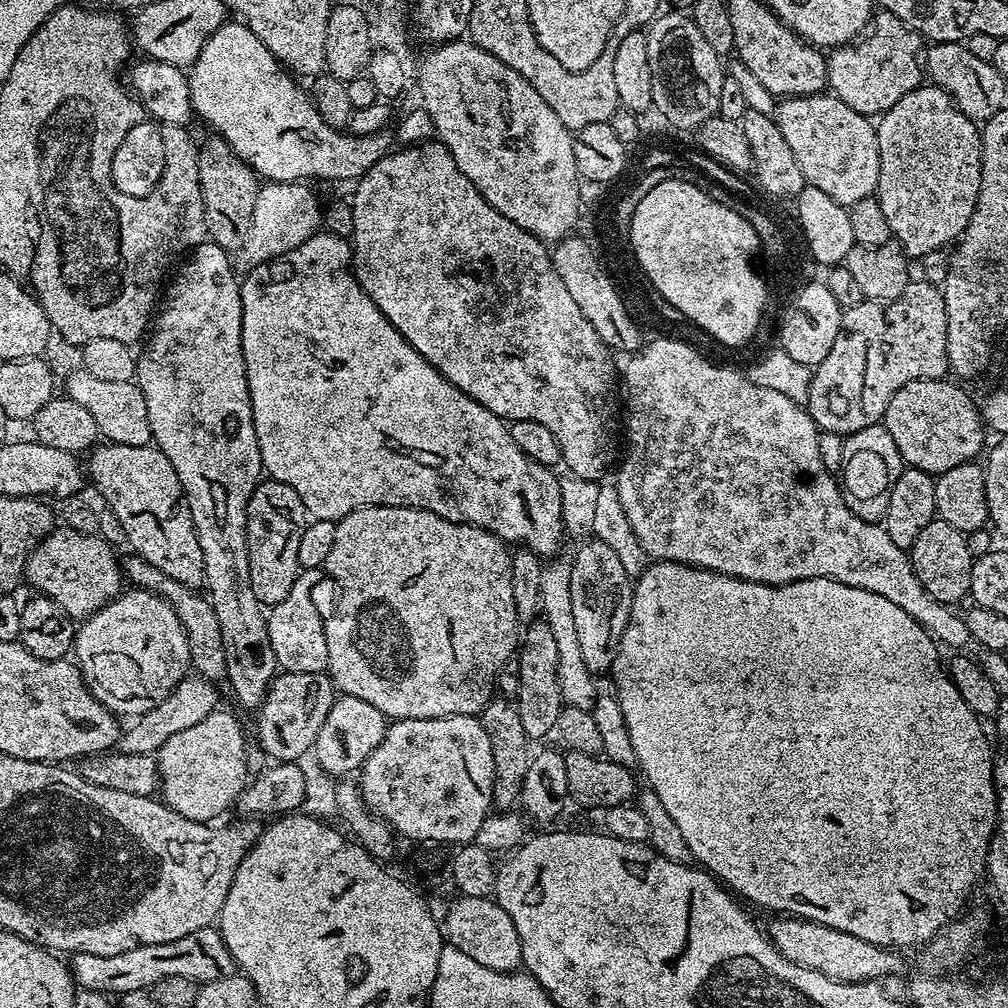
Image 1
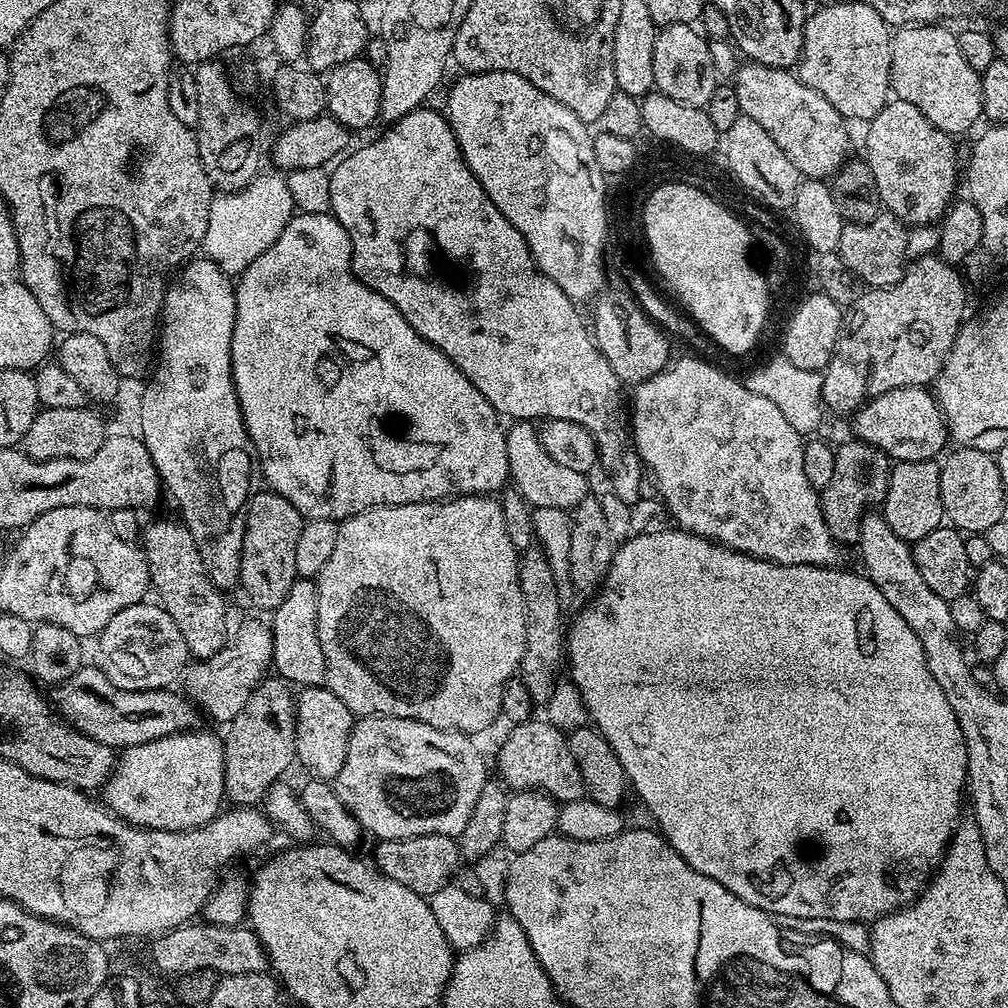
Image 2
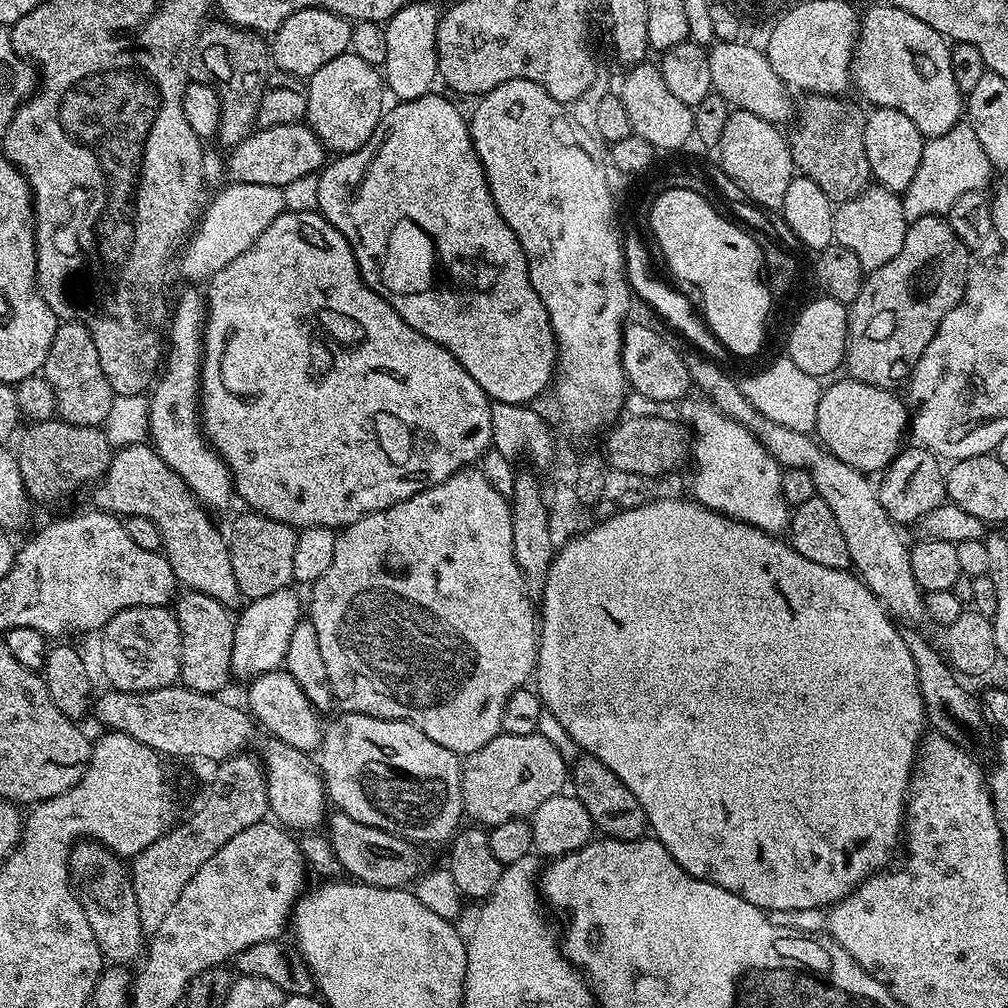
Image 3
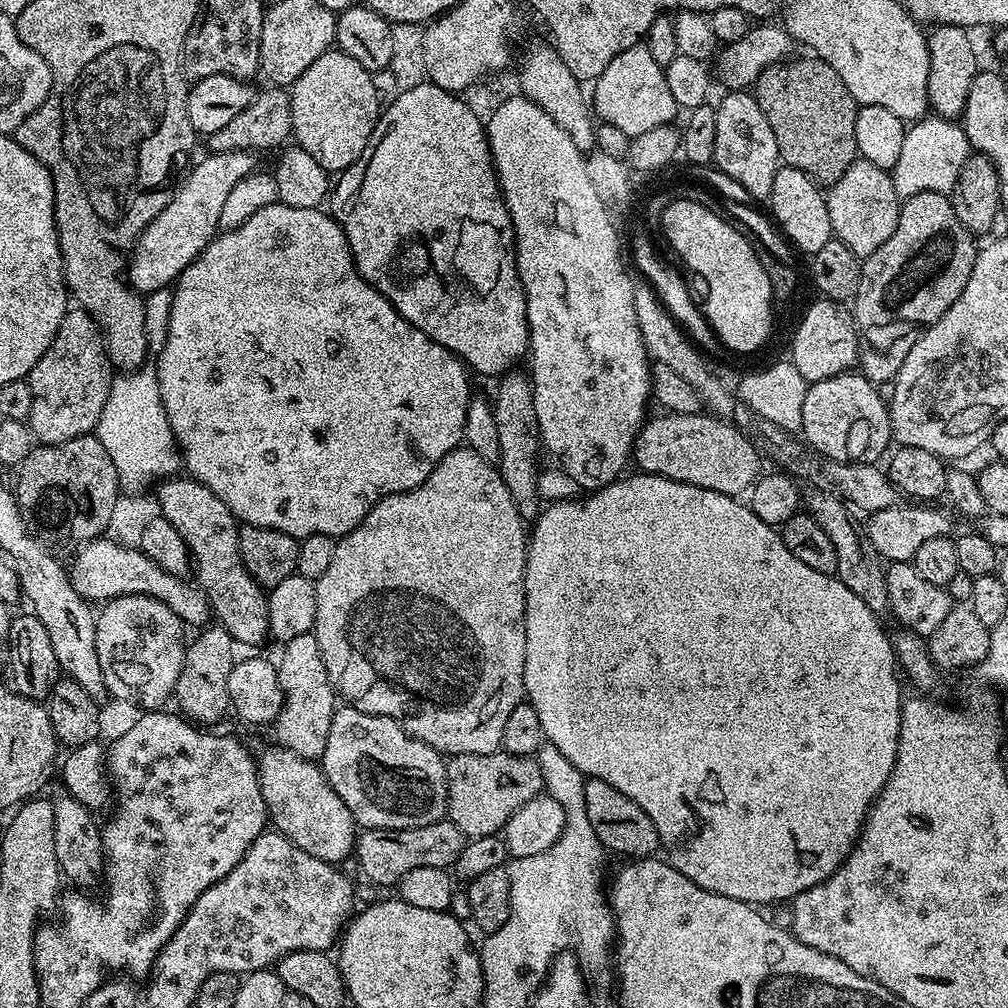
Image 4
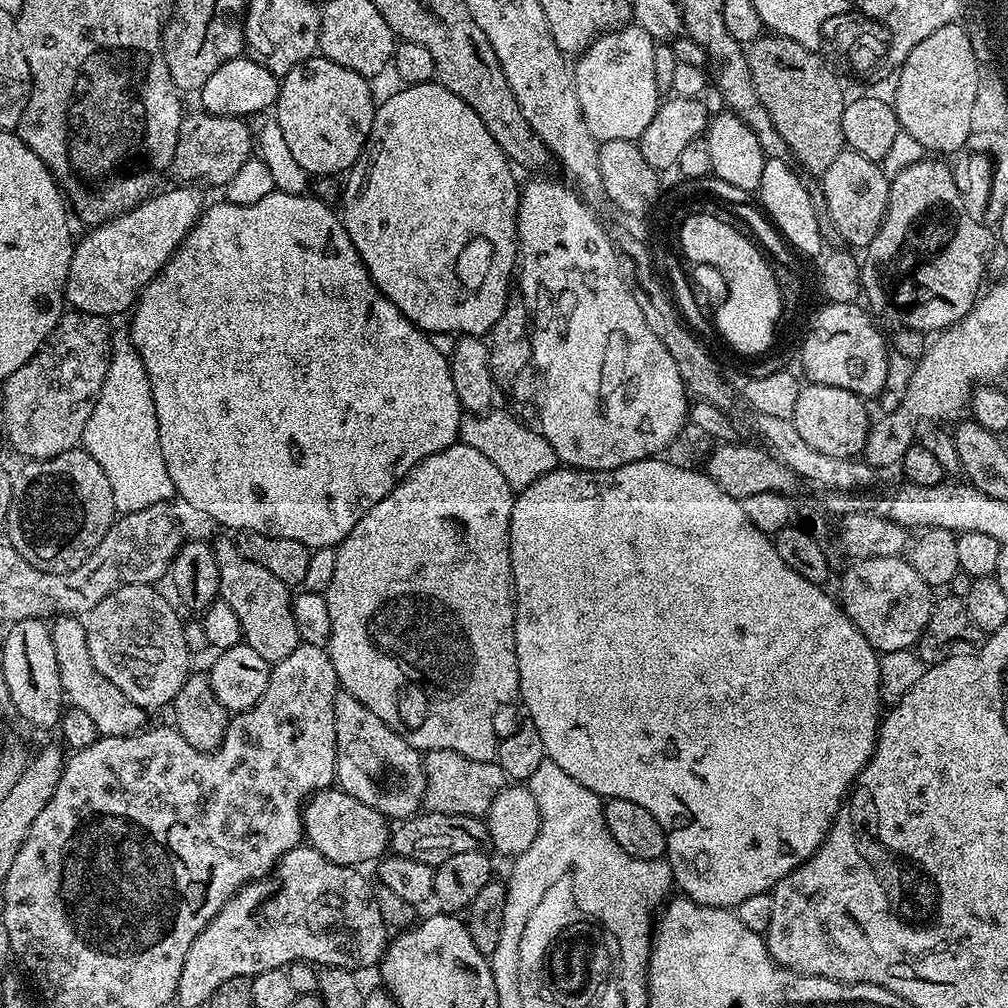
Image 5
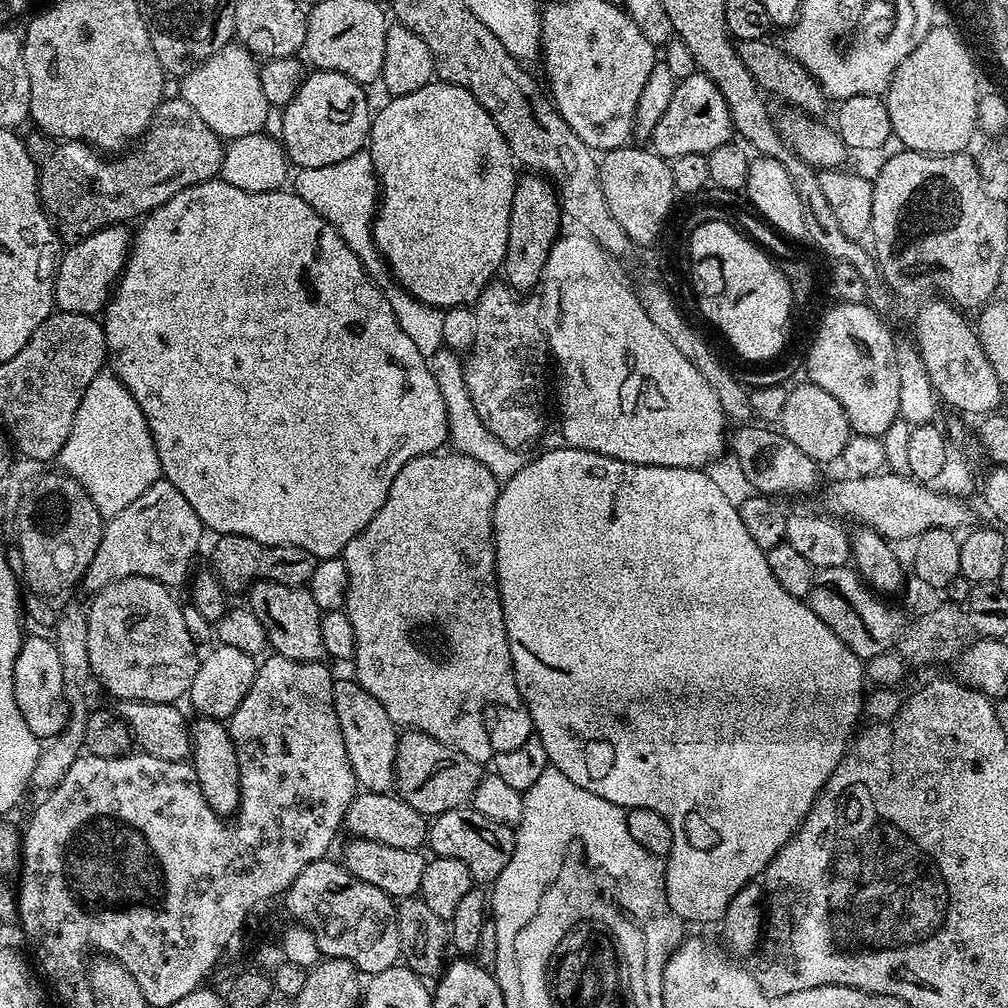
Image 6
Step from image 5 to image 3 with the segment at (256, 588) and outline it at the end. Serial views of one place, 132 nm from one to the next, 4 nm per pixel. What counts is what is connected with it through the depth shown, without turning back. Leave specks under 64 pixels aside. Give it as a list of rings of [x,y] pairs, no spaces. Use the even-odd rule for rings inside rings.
[[[151,443],[127,444],[124,448],[116,448],[110,466],[105,470],[98,487],[100,489],[92,496],[93,502],[96,503],[93,505],[104,510],[111,510],[121,518],[141,515],[152,521],[160,535],[163,555],[167,556],[172,572],[185,589],[210,594],[210,598],[226,606],[241,603],[238,582],[234,582],[234,566],[230,566],[225,533],[216,529],[215,522],[208,517],[211,516],[209,509],[197,500],[195,494],[186,486],[186,482],[182,482],[180,475],[157,454]]]

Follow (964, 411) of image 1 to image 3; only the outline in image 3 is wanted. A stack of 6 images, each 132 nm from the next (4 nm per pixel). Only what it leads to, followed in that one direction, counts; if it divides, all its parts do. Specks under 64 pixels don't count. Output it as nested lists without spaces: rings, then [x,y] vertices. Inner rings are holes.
[[[833,379],[833,384],[821,391],[815,435],[824,448],[848,466],[865,474],[879,473],[902,450],[904,432],[906,436],[910,428],[909,405],[903,400],[904,405],[895,391],[843,379]]]

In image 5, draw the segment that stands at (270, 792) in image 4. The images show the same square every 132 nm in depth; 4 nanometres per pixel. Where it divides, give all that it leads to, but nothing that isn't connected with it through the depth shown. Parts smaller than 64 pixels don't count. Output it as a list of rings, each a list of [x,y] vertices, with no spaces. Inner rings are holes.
[[[339,787],[325,788],[323,792],[317,792],[315,796],[310,797],[307,804],[304,805],[302,815],[307,843],[330,862],[364,866],[360,864],[366,863],[367,860],[379,861],[389,851],[392,828],[388,817],[374,810],[374,806],[366,806],[366,802],[358,802],[358,798],[346,794]]]

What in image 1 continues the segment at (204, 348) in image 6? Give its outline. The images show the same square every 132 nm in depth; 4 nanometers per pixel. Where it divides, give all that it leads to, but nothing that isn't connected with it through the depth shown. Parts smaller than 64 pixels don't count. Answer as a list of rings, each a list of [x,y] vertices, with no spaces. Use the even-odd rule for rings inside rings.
[[[321,230],[300,248],[290,250],[265,264],[257,264],[248,277],[240,280],[242,298],[242,350],[246,362],[246,378],[250,386],[252,403],[252,421],[260,447],[260,463],[263,471],[271,479],[290,486],[302,498],[312,520],[335,520],[339,522],[354,510],[390,506],[391,508],[421,508],[438,514],[444,520],[455,524],[473,524],[487,528],[509,546],[523,546],[529,552],[535,552],[541,558],[552,558],[561,551],[560,539],[566,536],[562,514],[561,477],[544,464],[536,464],[510,438],[508,424],[501,420],[486,406],[474,402],[458,386],[454,386],[374,306],[371,298],[364,293],[354,271],[354,249],[347,239],[334,233]]]

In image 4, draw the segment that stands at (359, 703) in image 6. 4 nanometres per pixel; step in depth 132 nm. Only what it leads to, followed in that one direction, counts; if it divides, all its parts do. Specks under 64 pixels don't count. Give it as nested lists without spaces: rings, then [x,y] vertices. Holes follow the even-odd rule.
[[[351,706],[337,707],[330,722],[330,738],[322,757],[322,771],[328,784],[346,802],[361,829],[417,828],[445,819],[448,811],[448,770],[446,760],[426,742],[404,733],[397,720],[366,714]]]

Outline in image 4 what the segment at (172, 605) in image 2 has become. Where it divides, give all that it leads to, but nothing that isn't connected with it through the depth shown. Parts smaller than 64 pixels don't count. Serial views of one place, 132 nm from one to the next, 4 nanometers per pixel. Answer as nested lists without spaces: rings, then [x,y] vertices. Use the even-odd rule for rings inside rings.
[[[219,626],[205,627],[193,636],[196,637],[193,640],[191,637],[190,643],[184,649],[182,674],[178,674],[174,700],[180,703],[179,711],[189,721],[200,726],[212,726],[215,720],[222,719],[230,712],[228,679],[234,663],[234,641],[231,634]]]

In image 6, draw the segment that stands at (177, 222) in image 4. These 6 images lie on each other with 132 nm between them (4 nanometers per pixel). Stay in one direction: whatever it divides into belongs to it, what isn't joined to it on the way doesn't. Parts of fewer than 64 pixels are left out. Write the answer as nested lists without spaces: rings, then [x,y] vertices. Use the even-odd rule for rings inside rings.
[[[111,224],[63,249],[56,271],[55,307],[59,311],[87,316],[103,313],[128,261],[130,232],[126,229],[124,224]]]

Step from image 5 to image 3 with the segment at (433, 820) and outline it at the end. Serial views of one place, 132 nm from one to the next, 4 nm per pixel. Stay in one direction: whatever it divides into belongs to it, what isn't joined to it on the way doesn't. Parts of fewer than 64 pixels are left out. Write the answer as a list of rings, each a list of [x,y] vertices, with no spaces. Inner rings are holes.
[[[333,811],[326,820],[326,837],[343,871],[351,879],[379,888],[408,888],[425,871],[421,849],[411,840],[354,822],[345,812]]]

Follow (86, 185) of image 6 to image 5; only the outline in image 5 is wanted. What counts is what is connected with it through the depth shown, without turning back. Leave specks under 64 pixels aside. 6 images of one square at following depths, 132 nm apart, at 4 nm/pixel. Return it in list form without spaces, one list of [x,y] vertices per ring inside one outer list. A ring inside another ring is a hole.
[[[195,110],[183,117],[178,130],[178,146],[174,150],[174,158],[170,169],[171,175],[176,175],[180,182],[200,182],[205,180],[208,184],[227,186],[230,178],[242,170],[246,161],[254,156],[254,132],[248,129],[249,121],[238,116],[215,116],[203,110]]]

